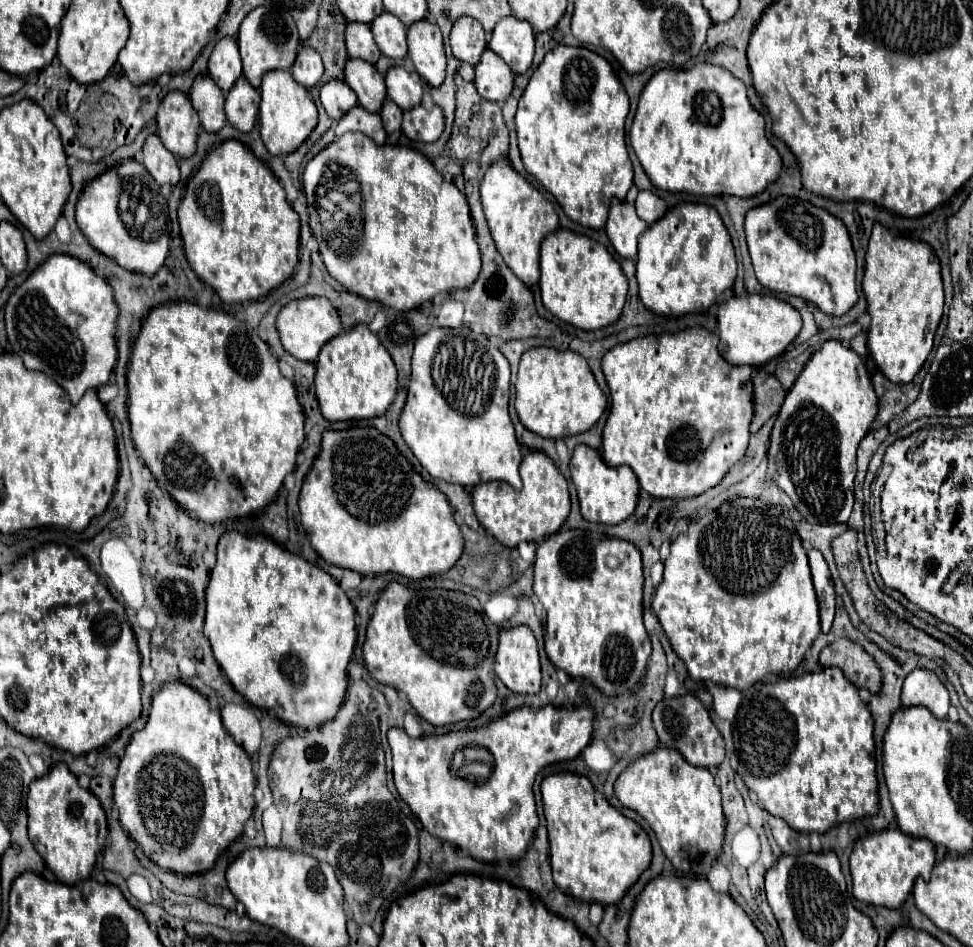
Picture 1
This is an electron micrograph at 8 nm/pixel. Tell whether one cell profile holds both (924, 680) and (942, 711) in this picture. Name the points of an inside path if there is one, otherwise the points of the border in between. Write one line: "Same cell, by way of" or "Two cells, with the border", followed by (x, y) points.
Same cell, by way of (932, 697)

